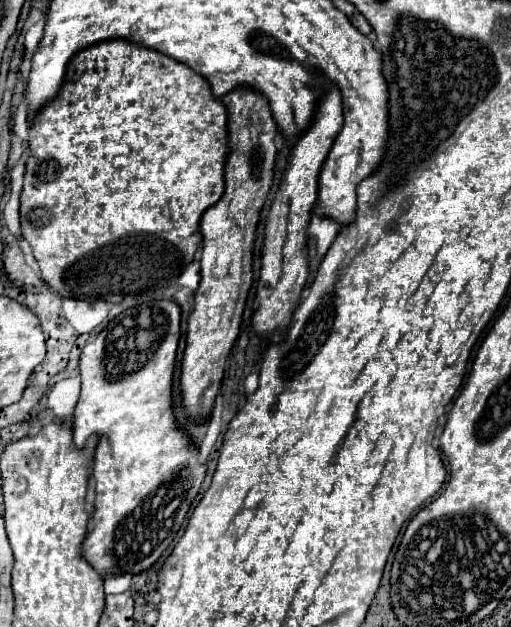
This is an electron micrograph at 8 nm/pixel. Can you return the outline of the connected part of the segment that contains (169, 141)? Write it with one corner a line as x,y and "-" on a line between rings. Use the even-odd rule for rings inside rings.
109,39
73,55
73,59
67,63
59,93
39,109
29,125
29,159
21,191
21,235
31,245
43,281
49,283
49,287
53,287
61,297
81,301
105,299
111,303
121,303
125,297
135,295
143,295
147,299
169,297
171,289
167,287
177,285
177,277
191,265
191,259
203,241
203,235
199,233
201,215
205,209
217,203
217,199
221,199
225,189
223,167
229,143
225,121
225,107
213,97
209,83
193,69
163,53
157,53
155,49
147,49
125,39

